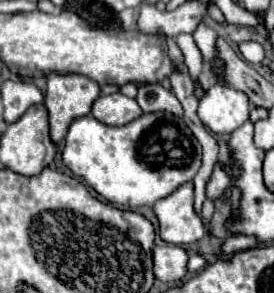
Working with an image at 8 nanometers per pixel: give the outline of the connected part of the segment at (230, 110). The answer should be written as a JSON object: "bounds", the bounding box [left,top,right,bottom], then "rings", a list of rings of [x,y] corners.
{"bounds":[198,84,248,134],"rings":[[[226,84],[212,86],[198,106],[200,120],[216,134],[232,134],[248,120],[248,114],[248,96]]]}

